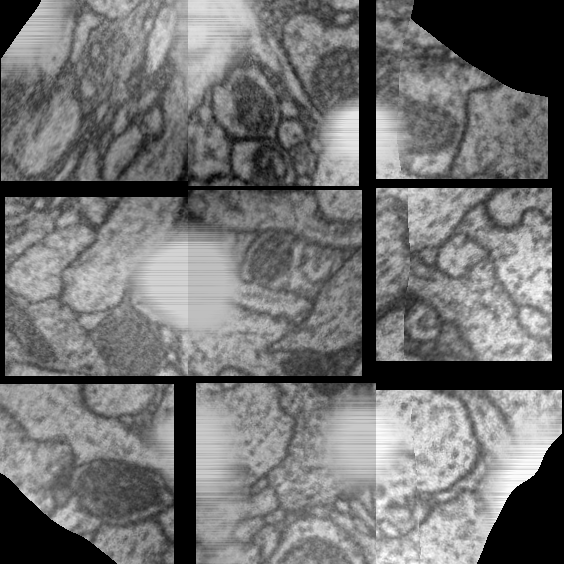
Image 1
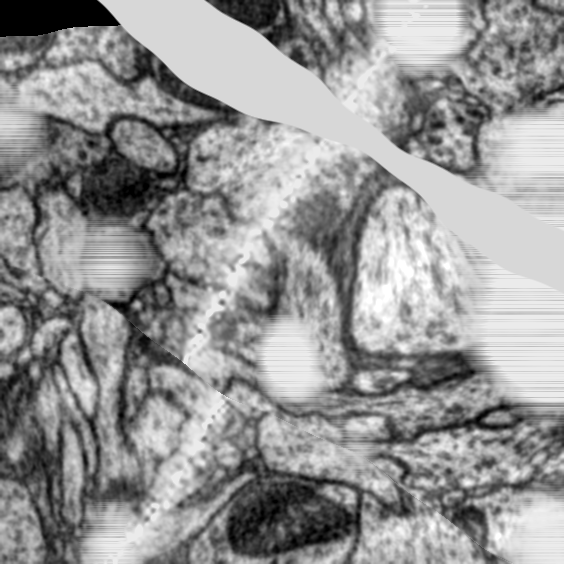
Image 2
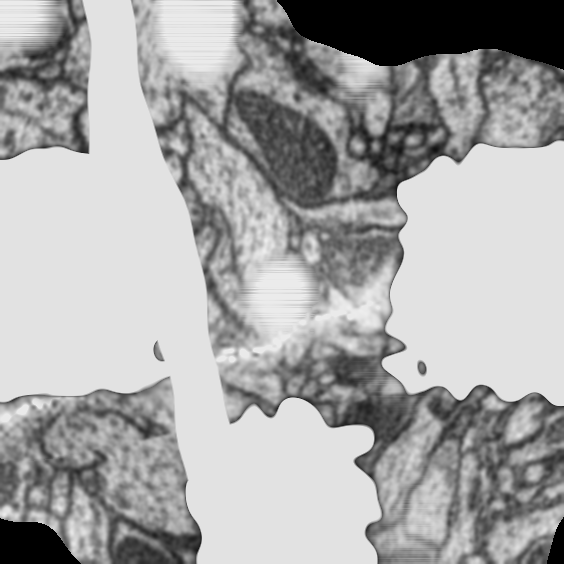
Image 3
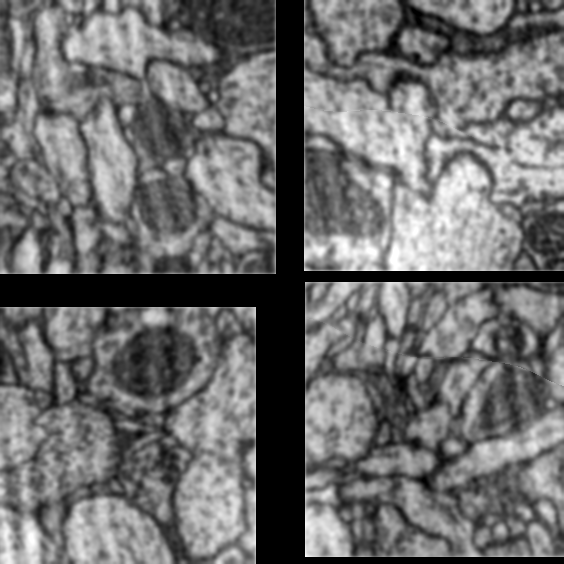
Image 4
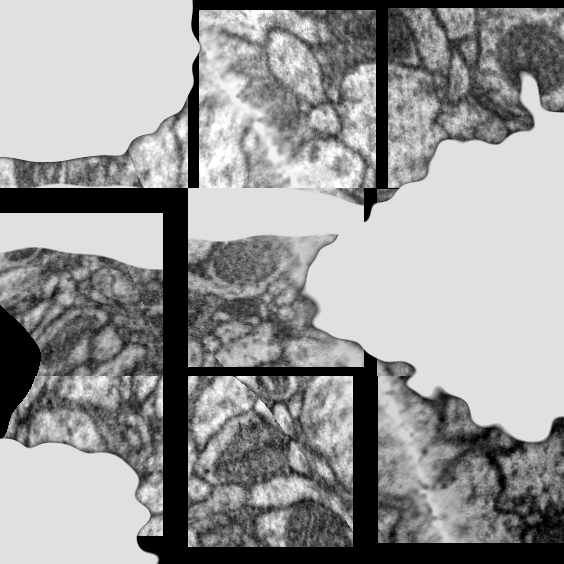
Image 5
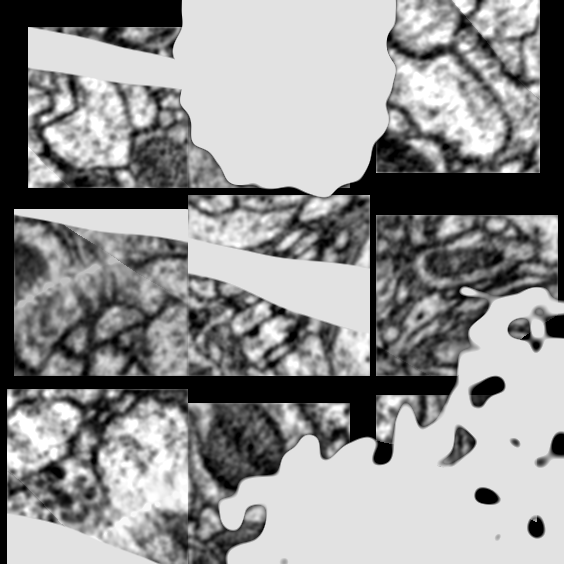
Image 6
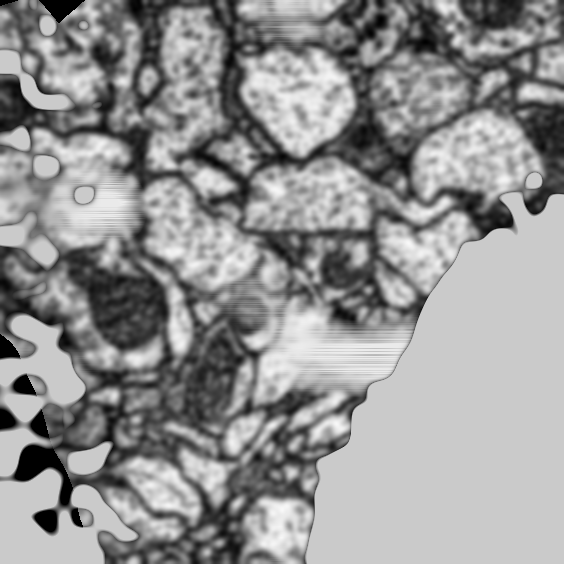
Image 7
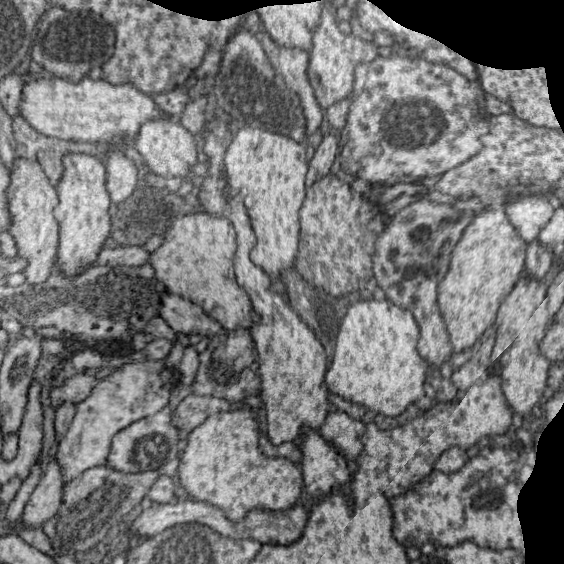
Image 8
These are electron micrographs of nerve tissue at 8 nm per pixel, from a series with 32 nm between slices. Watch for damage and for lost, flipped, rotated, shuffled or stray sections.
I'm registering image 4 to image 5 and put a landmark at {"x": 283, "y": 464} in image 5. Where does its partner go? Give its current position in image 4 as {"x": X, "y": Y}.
{"x": 547, "y": 401}

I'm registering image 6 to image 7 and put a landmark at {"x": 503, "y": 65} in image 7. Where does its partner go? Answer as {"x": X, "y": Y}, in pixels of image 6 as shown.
{"x": 93, "y": 323}

